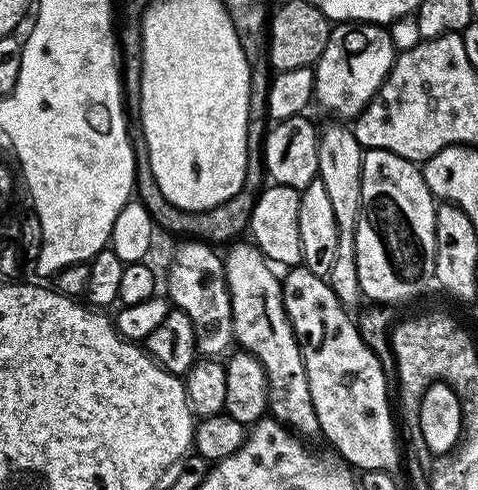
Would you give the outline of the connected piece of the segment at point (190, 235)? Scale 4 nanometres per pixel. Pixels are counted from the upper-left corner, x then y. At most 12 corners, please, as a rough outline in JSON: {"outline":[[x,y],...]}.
{"outline":[[134,144],[136,200],[158,230],[228,246],[248,230],[262,187],[245,185],[227,203],[194,213],[170,203]]}

